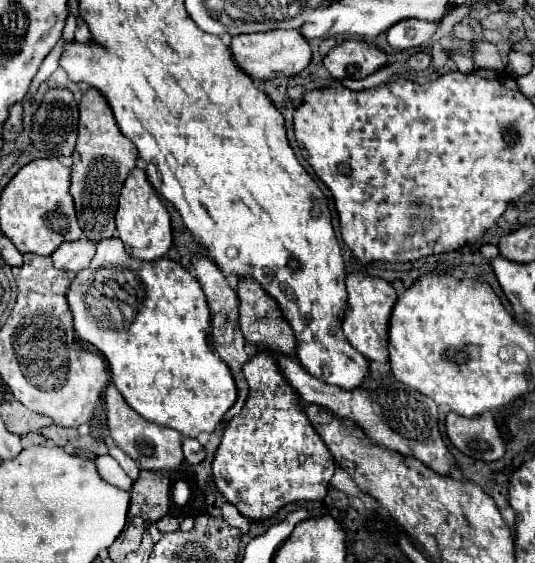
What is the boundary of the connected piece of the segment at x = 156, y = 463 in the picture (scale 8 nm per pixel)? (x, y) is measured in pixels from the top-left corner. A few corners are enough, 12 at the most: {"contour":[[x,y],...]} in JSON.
{"contour":[[113,383],[109,435],[153,471],[183,463],[183,435],[143,419]]}

